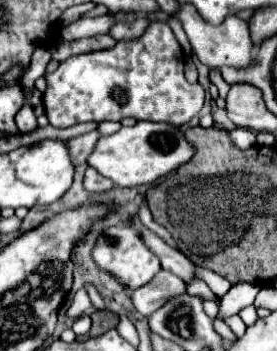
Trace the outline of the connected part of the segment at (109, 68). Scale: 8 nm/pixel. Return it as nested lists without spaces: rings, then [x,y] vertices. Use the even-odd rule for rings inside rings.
[[[153,22],[135,42],[117,42],[111,50],[71,56],[45,78],[47,92],[43,94],[43,104],[49,124],[55,128],[69,128],[91,120],[121,120],[125,116],[181,126],[203,108],[203,88],[185,80],[183,50],[165,22]]]

